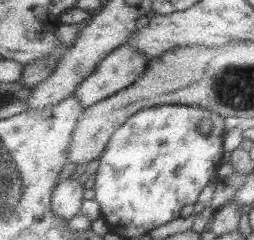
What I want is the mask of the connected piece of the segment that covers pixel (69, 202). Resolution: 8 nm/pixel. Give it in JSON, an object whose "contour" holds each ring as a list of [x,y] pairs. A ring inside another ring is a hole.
{"contour":[[[72,178],[59,180],[53,189],[51,206],[52,213],[64,221],[70,221],[81,212],[82,201],[85,199],[85,188]]]}

